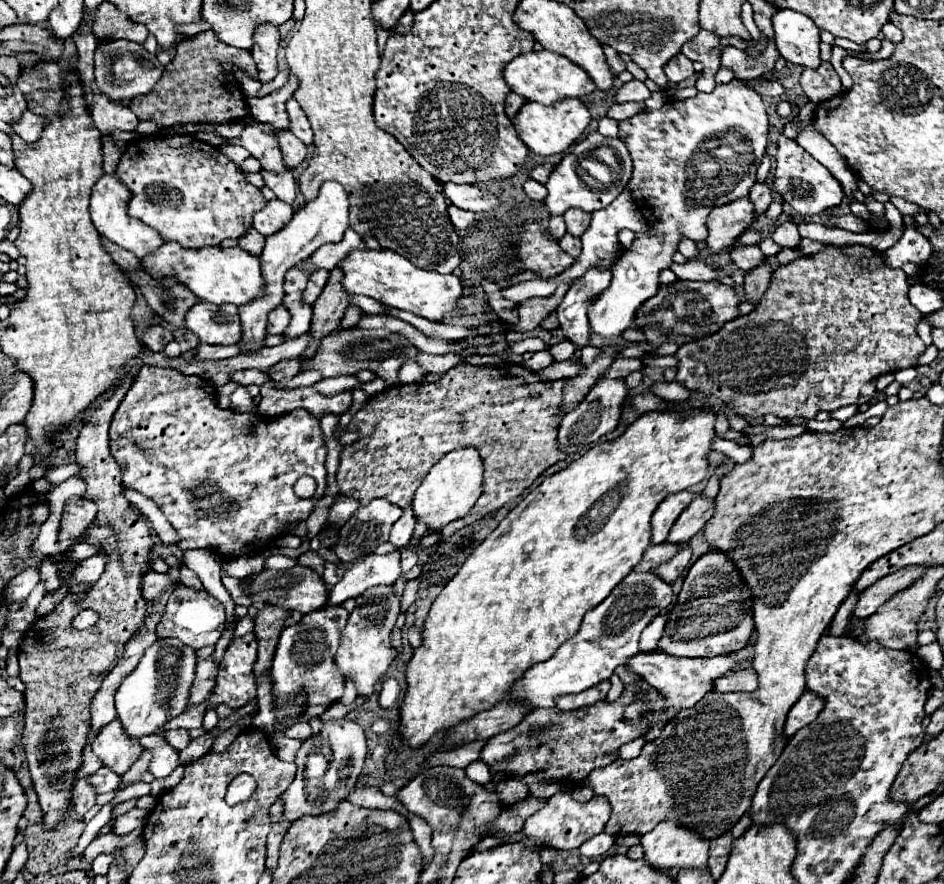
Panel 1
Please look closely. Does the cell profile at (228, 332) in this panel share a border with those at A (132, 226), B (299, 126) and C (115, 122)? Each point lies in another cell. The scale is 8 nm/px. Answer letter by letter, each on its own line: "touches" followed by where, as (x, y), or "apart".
A: apart
B: apart
C: apart

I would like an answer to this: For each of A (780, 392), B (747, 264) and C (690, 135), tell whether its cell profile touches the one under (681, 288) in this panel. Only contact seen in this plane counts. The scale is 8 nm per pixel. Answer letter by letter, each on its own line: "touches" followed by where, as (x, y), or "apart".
A: touches (712, 333)
B: apart
C: touches (643, 302)

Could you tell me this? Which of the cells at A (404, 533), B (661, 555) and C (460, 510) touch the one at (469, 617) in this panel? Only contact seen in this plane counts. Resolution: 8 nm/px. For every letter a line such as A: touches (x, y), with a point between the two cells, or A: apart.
A: apart
B: touches (641, 557)
C: apart

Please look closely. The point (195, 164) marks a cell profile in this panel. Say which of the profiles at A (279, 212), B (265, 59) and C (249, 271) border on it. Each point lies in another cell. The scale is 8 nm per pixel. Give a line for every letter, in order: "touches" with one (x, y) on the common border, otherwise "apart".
A: touches (257, 211)
B: apart
C: touches (190, 247)

